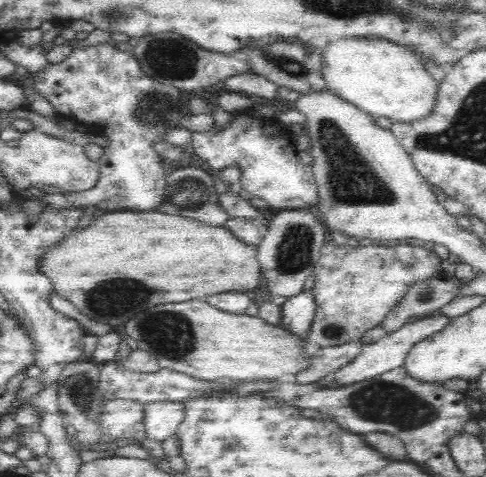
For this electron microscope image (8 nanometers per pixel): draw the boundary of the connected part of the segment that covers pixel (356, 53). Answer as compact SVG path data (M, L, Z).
M342 38L322 52L322 79L326 88L370 117L410 123L432 113L438 82L426 71L416 53L382 38Z

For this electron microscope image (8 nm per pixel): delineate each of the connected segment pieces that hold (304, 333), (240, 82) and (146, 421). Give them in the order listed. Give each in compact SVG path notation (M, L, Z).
M301 292L296 296L289 297L282 304L280 310L280 327L288 330L292 335L300 338L302 343L307 344L317 308L314 302L314 295L308 292Z
M238 72L234 76L230 75L224 80L228 92L253 96L257 93L262 98L272 99L278 97L276 92L277 84L270 82L264 77L259 77L256 73Z
M157 402L148 403L142 406L142 429L144 429L144 436L141 441L155 440L162 444L164 440L176 434L176 428L184 418L184 405L181 402Z

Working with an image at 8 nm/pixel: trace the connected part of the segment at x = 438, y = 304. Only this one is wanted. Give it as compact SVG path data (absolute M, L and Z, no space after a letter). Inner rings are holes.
M455 276L447 279L432 277L427 281L416 283L398 306L386 316L381 327L386 333L396 332L413 319L428 316L434 310L442 308L462 289L461 281Z

